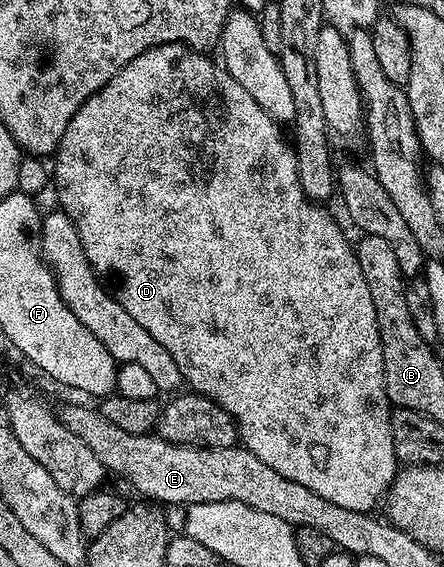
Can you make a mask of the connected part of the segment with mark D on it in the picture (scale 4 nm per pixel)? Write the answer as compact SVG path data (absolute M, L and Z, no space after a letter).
M180 42L160 44L149 48L143 54L131 58L131 62L127 62L127 66L123 66L123 70L119 70L119 74L115 74L115 78L107 81L98 92L91 94L91 98L87 98L87 102L83 102L83 106L79 106L79 110L75 110L75 118L71 118L71 122L67 122L67 130L57 147L55 159L52 161L54 164L51 164L51 180L55 188L57 184L57 200L61 203L58 204L60 211L67 213L73 219L73 225L79 234L79 242L83 242L83 254L87 254L87 262L91 262L93 273L97 279L108 287L113 298L119 302L119 306L123 306L123 310L127 310L127 314L131 314L131 318L135 318L135 322L139 322L139 326L143 326L143 330L147 330L147 334L151 334L151 338L155 338L155 342L159 342L159 346L163 346L163 350L167 350L167 354L171 354L171 358L175 358L175 366L179 366L182 381L186 385L190 384L193 387L190 389L194 393L211 398L216 404L223 406L223 410L227 410L227 414L231 414L231 418L237 423L240 443L248 452L255 454L255 458L259 458L259 462L267 462L267 466L271 466L271 470L279 470L279 474L283 474L283 478L291 478L291 482L299 482L299 486L307 486L307 490L315 490L315 494L319 494L319 498L327 498L327 502L335 502L335 506L343 506L347 510L356 512L372 513L373 507L376 504L378 507L382 503L383 497L393 485L393 479L399 471L399 461L391 438L391 422L389 421L391 405L385 389L383 342L379 334L375 302L371 302L371 290L367 290L367 278L360 269L354 245L351 242L349 245L344 230L333 221L332 214L325 209L328 207L307 199L303 194L303 186L299 182L297 173L297 154L293 151L292 143L287 139L286 133L285 136L281 133L282 125L271 119L267 110L263 110L263 106L259 106L259 102L255 102L255 98L251 98L251 94L247 94L247 90L243 90L243 86L239 86L239 82L235 82L235 78L231 78L231 74L226 72L224 67L219 66L216 59L213 61L209 56L212 55L187 48Z

